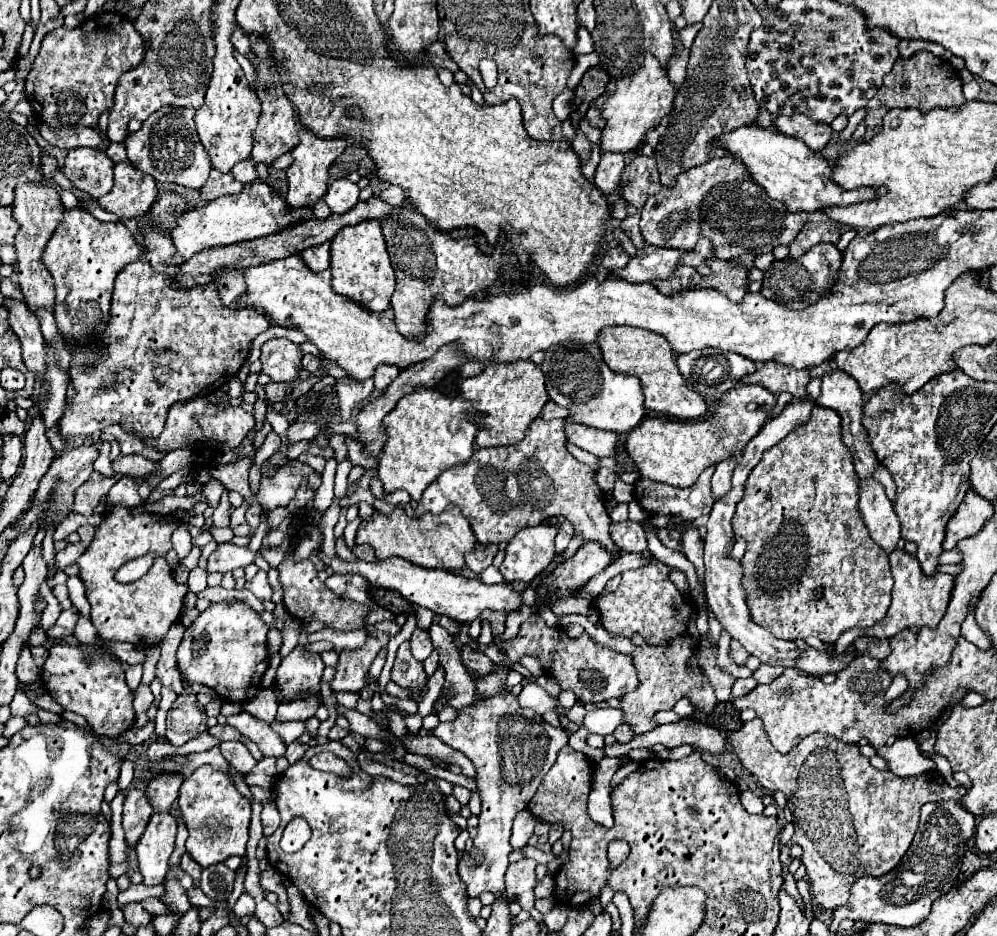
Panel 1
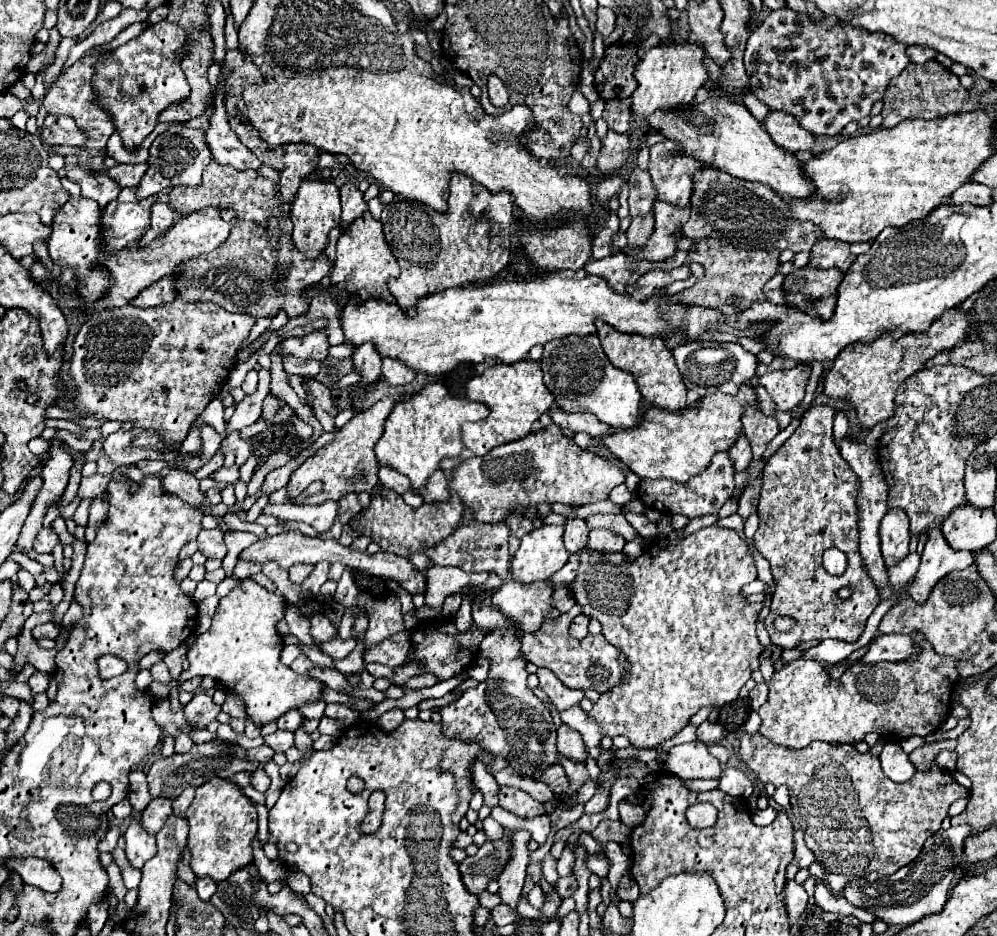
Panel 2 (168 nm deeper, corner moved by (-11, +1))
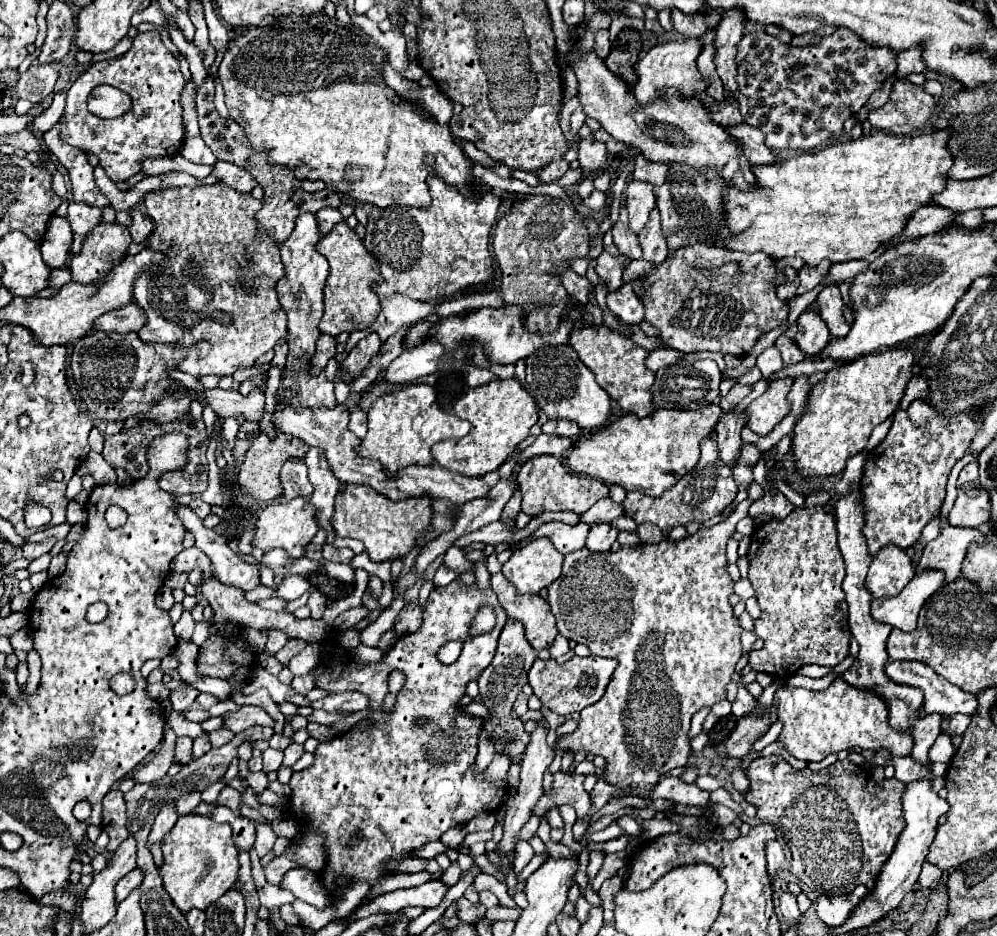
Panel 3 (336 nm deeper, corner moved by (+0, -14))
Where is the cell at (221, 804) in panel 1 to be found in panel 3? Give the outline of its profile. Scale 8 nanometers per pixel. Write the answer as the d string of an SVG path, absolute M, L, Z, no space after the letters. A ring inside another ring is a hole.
M180 815L178 823L164 837L162 853L164 865L160 875L164 879L164 889L184 913L192 907L206 909L238 879L238 851L232 841L232 827L228 823L216 823L208 815Z

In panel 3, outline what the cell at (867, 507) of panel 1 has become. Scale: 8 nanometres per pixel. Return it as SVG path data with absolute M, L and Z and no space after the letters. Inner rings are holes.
M882 547L870 565L866 587L874 597L890 597L900 593L914 577L910 557L898 547Z

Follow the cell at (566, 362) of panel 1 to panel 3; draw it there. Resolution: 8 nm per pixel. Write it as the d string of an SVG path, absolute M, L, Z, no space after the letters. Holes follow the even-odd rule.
M570 345L546 347L532 353L526 359L526 383L530 387L532 397L536 399L536 405L540 405L548 419L576 421L584 431L590 433L596 433L606 427L612 409L612 399L596 383L592 371L580 361L580 357Z

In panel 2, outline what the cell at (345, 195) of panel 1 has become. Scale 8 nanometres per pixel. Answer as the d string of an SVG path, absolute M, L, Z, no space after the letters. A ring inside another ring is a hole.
M347 182L343 188L341 188L341 206L343 206L343 212L341 212L341 220L345 224L351 224L351 220L359 218L365 210L367 210L367 202L363 200L363 194L357 190L357 186L353 186L351 182Z

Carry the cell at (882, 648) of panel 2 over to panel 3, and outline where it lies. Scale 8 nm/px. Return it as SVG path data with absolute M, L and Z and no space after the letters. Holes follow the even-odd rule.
M888 661L884 667L886 675L900 685L918 687L924 691L924 707L928 713L942 713L942 715L974 715L976 711L976 697L972 693L964 693L960 687L948 683L940 675L932 671L926 663L920 661Z

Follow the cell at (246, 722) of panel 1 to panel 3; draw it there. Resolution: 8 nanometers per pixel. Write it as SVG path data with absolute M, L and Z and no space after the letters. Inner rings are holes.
M268 747L268 749L262 753L264 771L266 771L266 773L268 773L268 771L276 771L276 769L280 767L282 759L284 759L284 753L282 753L282 751L278 751L278 749L270 749L270 747Z

